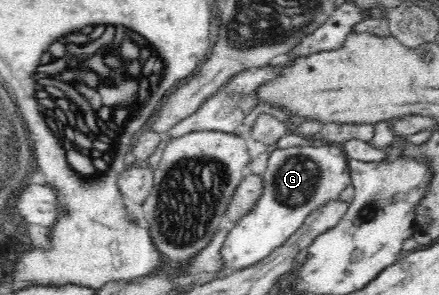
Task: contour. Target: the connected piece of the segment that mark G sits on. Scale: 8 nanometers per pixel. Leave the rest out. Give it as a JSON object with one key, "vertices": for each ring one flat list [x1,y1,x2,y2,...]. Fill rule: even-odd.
{"vertices":[[294,146,274,149,268,155,266,171,261,174,261,192,257,200,244,217,229,223,232,229,228,231,221,249,226,269,229,272,239,270,264,259,286,243,286,239,290,239,292,233,296,233,300,229,309,211,325,204,326,200,338,198,340,192,351,185,349,167,346,165,345,159,346,156,338,146]]}

